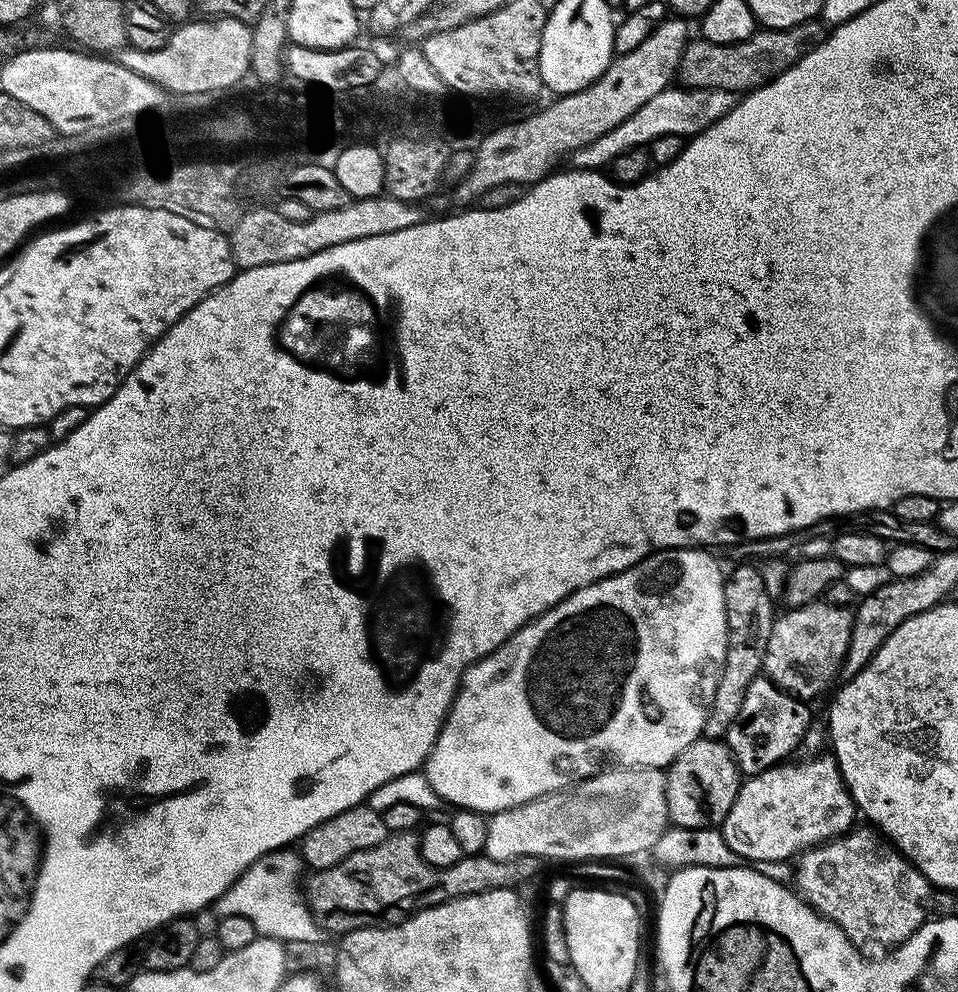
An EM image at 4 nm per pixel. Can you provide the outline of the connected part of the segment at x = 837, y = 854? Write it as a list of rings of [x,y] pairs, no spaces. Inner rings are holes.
[[[853,827],[842,836],[801,852],[794,864],[794,888],[810,907],[839,926],[853,944],[895,946],[910,938],[910,934],[917,932],[929,919],[928,899],[934,893],[934,885],[898,851],[891,840],[871,827],[860,827]]]

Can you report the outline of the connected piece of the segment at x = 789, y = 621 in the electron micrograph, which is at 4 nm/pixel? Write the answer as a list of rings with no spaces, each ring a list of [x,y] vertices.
[[[827,602],[781,611],[766,642],[763,675],[776,683],[783,692],[812,702],[819,692],[826,691],[828,687],[831,689],[832,679],[841,675],[846,650],[850,646],[853,617],[849,609]]]

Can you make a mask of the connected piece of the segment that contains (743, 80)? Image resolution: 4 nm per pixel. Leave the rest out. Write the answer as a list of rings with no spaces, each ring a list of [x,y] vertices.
[[[814,19],[783,30],[757,30],[753,36],[737,44],[715,44],[696,38],[684,48],[678,80],[685,88],[730,90],[737,94],[747,94],[769,84],[790,66],[797,64],[823,42],[825,35],[825,25],[819,19]]]

